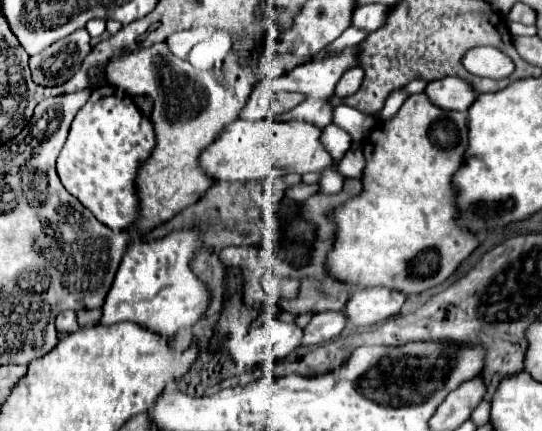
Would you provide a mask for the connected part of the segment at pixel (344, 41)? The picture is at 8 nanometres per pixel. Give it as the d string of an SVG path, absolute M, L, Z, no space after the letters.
M349 27L331 47L327 47L325 51L321 51L315 59L321 59L321 57L325 57L327 53L331 53L331 51L339 51L339 49L345 49L345 47L349 47L349 45L359 45L361 41L365 41L367 39L367 31L363 31L363 29L355 29L355 27Z

